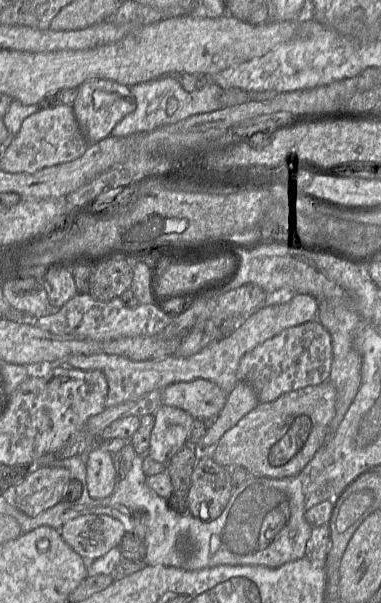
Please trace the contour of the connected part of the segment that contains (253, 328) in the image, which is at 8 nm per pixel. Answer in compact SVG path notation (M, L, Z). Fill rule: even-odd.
M295 293L286 302L263 306L249 316L230 335L210 342L199 352L188 357L169 355L163 358L134 361L123 356L106 353L75 354L57 364L84 371L99 370L103 372L108 383L106 408L137 400L153 390L163 390L173 383L189 382L196 379L212 381L228 395L239 382L237 378L239 362L247 352L289 327L316 319L317 313L318 303L315 297L306 293Z

